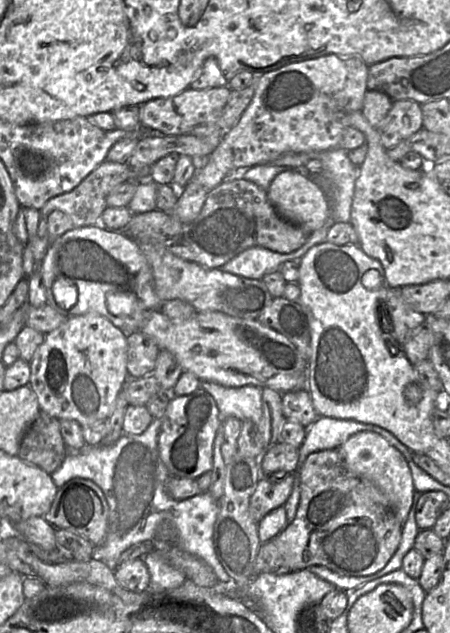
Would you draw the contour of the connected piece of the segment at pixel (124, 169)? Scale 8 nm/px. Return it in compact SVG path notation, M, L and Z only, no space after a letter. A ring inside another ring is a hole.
M104 161L94 169L82 182L73 190L49 199L39 210L43 218L54 210L64 212L72 221L74 228L99 224L103 211L108 207L106 197L117 185L131 181L132 168L127 163Z

